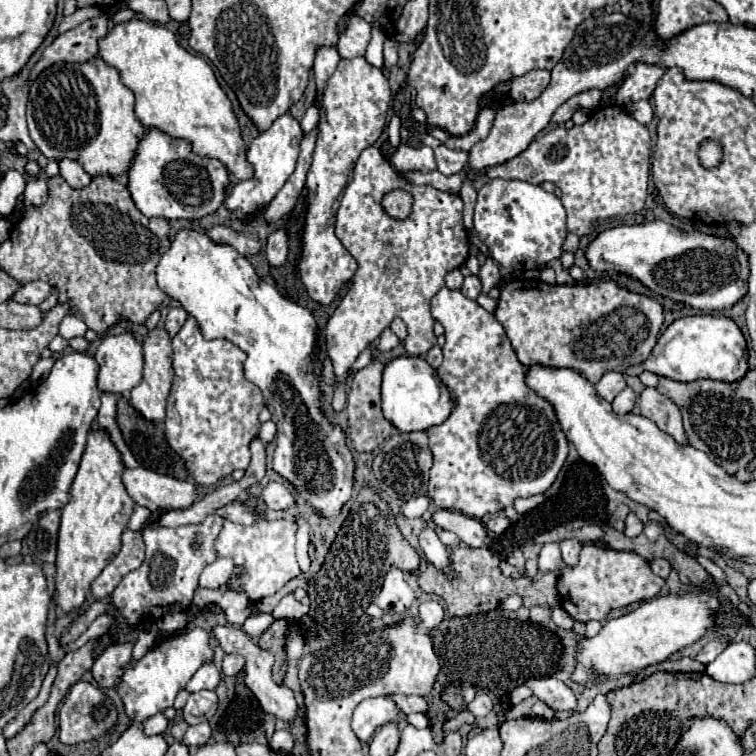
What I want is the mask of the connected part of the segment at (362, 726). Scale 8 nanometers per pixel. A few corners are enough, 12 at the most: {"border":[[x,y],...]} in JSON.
{"border":[[385,697],[365,699],[353,711],[361,743],[393,721],[397,705]]}

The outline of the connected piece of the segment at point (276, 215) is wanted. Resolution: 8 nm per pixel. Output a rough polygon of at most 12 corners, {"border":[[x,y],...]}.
{"border":[[317,129],[301,141],[297,167],[269,203],[267,221],[293,209],[311,167]]}

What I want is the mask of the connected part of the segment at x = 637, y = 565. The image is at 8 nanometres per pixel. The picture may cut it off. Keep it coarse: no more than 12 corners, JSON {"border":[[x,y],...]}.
{"border":[[545,543],[539,571],[579,623],[655,599],[665,579],[637,553],[585,543],[567,567]]}

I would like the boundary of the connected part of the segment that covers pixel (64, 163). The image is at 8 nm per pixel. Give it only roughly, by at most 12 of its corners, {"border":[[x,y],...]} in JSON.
{"border":[[59,161],[59,173],[73,189],[83,189],[91,175],[77,161]]}

